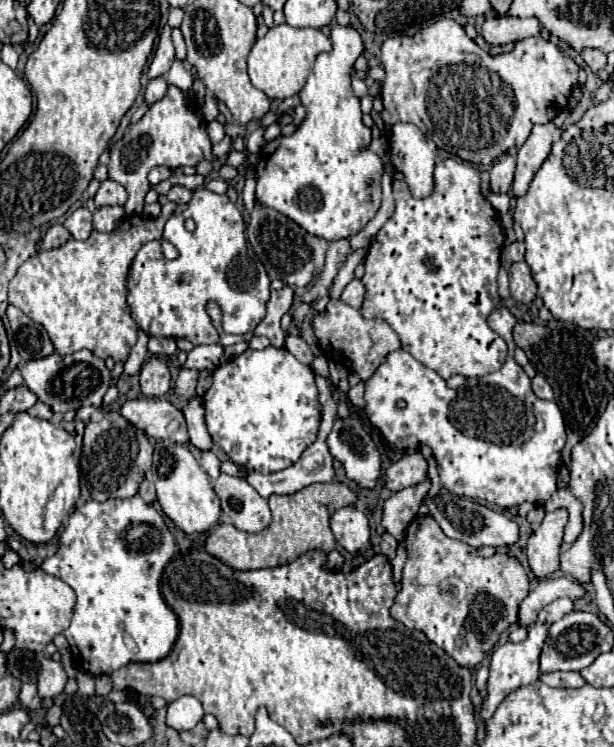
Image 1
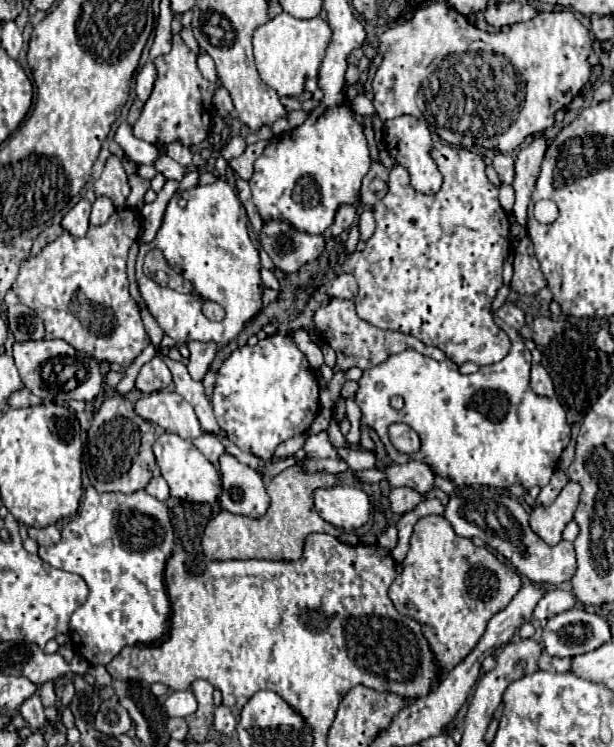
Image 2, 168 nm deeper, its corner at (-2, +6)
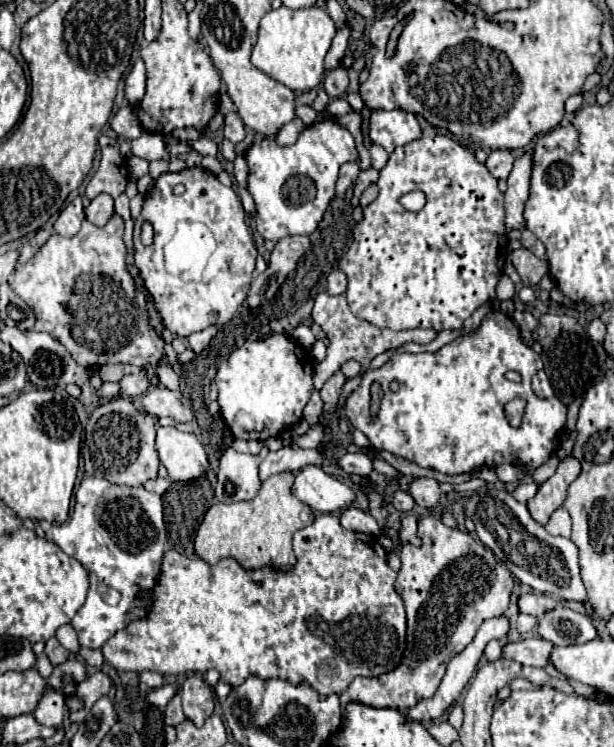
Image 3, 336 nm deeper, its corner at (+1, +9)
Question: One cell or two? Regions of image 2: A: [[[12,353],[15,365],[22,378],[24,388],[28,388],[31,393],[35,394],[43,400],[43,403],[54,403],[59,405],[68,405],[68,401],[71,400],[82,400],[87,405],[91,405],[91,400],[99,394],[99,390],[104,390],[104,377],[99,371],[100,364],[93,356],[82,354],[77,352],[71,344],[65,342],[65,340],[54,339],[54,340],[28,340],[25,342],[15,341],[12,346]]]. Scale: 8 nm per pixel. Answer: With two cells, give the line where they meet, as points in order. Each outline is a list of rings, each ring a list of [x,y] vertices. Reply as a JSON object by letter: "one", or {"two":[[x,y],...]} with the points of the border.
{"A":"one"}

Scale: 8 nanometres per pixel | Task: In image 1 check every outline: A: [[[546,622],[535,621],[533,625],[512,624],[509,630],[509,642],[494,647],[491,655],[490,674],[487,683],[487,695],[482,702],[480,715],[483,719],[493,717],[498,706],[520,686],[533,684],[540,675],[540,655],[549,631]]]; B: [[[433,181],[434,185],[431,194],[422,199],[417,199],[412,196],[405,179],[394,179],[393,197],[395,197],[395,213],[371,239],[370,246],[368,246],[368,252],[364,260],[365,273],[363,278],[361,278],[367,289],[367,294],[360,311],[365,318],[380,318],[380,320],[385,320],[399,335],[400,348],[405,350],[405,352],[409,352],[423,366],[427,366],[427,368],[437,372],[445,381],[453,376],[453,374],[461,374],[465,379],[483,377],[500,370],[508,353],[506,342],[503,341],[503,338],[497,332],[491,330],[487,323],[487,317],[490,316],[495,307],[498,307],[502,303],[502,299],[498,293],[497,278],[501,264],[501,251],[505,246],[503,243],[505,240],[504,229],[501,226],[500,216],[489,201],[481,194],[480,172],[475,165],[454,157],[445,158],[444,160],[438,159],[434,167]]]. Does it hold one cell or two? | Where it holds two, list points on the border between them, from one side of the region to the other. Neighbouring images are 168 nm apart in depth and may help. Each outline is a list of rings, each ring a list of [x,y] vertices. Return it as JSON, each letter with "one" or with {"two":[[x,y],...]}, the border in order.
{"A":{"two":[[528,627],[526,636],[523,639],[517,642],[509,641]]},"B":"one"}

